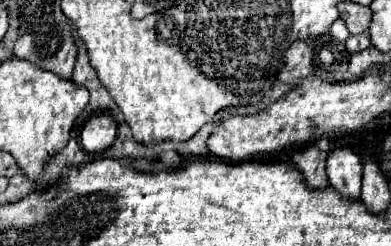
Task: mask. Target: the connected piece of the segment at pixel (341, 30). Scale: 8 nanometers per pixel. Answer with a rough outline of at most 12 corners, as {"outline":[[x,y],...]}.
{"outline":[[340,18],[332,24],[330,36],[338,42],[350,36]]}

